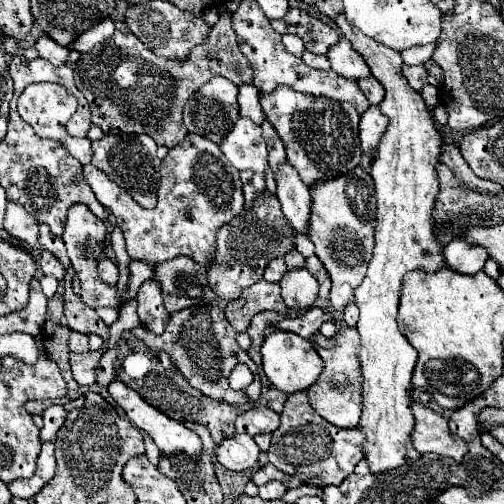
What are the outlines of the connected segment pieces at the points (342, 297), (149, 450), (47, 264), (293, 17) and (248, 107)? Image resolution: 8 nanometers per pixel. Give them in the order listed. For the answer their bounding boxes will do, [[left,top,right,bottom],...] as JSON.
[[310,168,376,310],[144,436,162,466],[40,250,64,280],[272,10,340,54],[238,84,264,124]]

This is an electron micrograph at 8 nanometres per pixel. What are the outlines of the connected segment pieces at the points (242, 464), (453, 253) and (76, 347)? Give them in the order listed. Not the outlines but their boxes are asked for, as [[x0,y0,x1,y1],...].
[[218,434,260,472],[444,238,488,274],[68,332,90,352]]

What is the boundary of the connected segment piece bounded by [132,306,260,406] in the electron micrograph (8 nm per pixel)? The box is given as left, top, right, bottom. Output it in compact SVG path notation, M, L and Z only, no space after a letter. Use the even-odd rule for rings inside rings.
M200 306L200 308L186 308L180 312L174 312L170 316L170 324L166 326L164 334L154 336L144 326L132 328L132 334L146 344L146 348L156 356L158 352L170 354L174 364L178 366L180 374L200 390L204 396L212 400L220 400L226 404L246 404L256 402L260 396L260 374L258 366L252 362L252 358L236 344L236 330L230 326L230 322L224 316L224 310L218 306ZM238 362L248 364L248 368L254 372L254 382L246 386L244 390L232 390L228 384L230 370L228 366L234 366Z

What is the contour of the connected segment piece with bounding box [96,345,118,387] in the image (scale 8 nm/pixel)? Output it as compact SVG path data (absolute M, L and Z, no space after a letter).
M118 345L114 348L108 350L100 360L100 366L98 367L98 372L96 374L97 383L101 386L108 387L111 380L115 377L114 370L114 360L118 355Z

